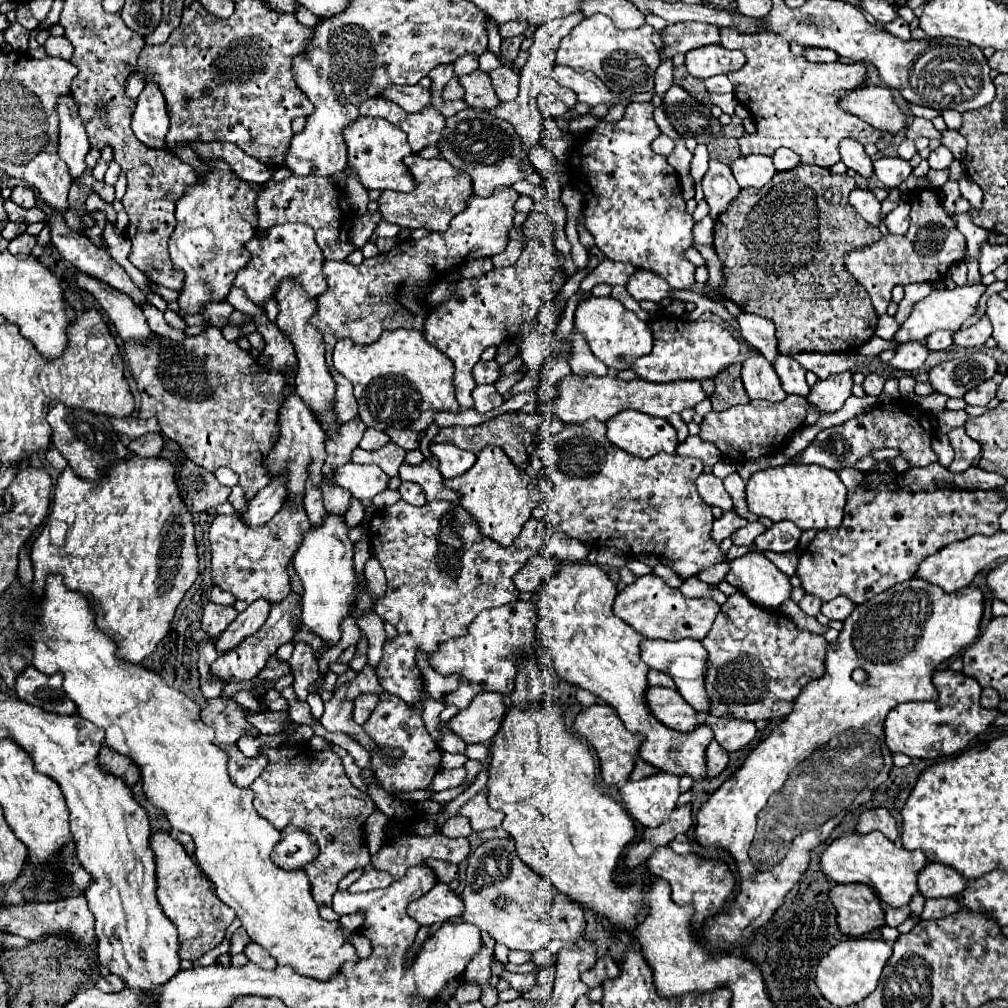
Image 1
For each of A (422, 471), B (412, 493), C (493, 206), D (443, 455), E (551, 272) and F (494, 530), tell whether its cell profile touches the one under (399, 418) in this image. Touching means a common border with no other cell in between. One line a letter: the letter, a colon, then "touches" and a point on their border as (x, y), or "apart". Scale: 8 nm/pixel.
A: apart
B: apart
C: touches (363, 344)
D: apart
E: touches (452, 365)
F: apart

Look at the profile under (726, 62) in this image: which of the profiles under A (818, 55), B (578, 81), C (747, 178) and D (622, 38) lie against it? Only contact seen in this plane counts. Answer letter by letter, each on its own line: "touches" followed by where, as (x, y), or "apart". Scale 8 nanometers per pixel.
A: apart
B: apart
C: apart
D: apart

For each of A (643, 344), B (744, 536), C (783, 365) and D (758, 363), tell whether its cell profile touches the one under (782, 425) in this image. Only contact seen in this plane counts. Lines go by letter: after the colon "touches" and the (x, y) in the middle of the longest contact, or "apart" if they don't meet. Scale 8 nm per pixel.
A: apart
B: apart
C: touches (797, 394)
D: touches (768, 400)

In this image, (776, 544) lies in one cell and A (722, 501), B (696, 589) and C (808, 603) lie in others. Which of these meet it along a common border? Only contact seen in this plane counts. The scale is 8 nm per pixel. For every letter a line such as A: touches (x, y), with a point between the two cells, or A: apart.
A: apart
B: apart
C: apart

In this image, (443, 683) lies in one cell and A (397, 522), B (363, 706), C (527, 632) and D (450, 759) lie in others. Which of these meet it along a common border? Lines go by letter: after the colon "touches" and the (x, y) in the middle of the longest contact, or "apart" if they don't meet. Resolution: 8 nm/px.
A: touches (419, 668)
B: apart
C: touches (445, 674)
D: apart

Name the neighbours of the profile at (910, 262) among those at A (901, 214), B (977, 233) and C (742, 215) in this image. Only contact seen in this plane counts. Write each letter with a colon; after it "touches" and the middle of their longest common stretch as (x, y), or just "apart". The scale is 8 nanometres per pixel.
A: touches (909, 218)
B: touches (960, 233)
C: touches (856, 280)

